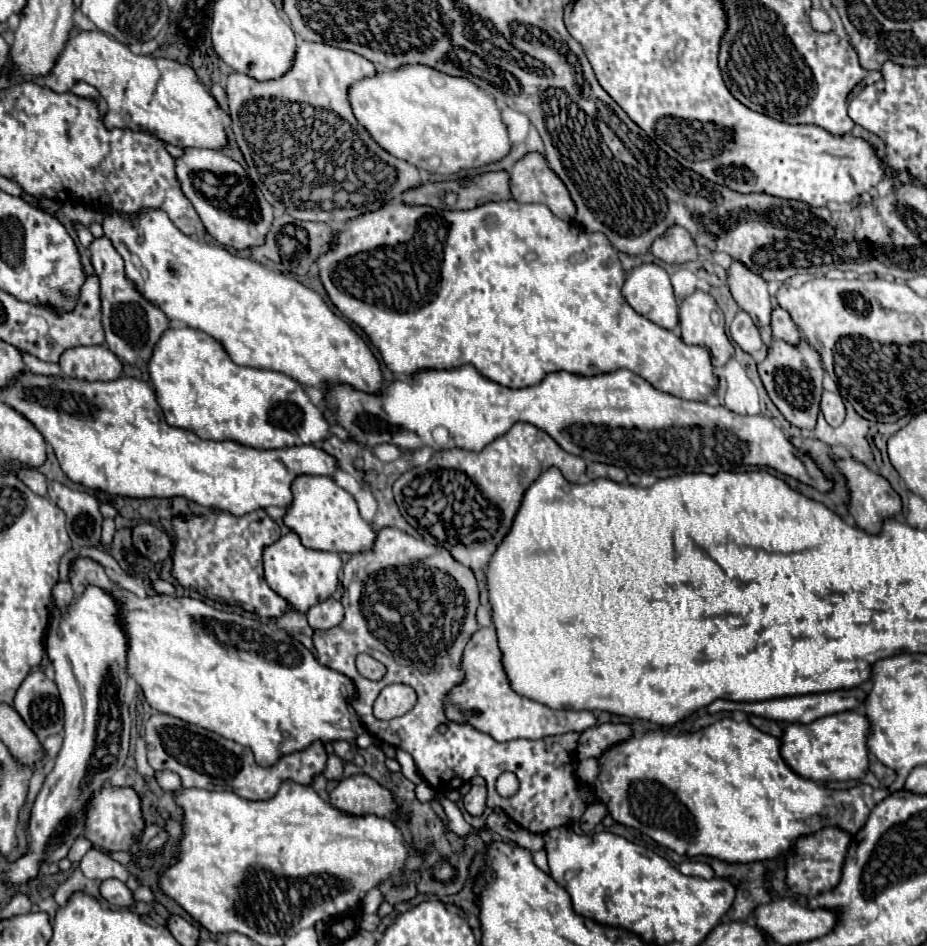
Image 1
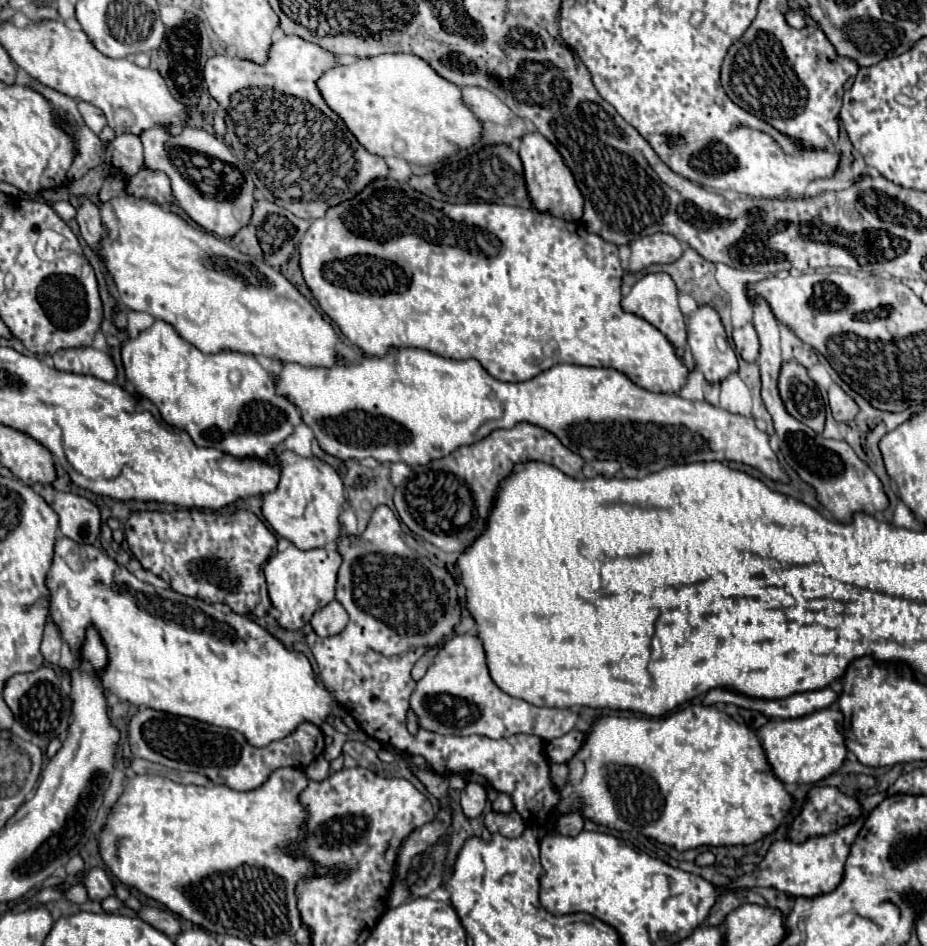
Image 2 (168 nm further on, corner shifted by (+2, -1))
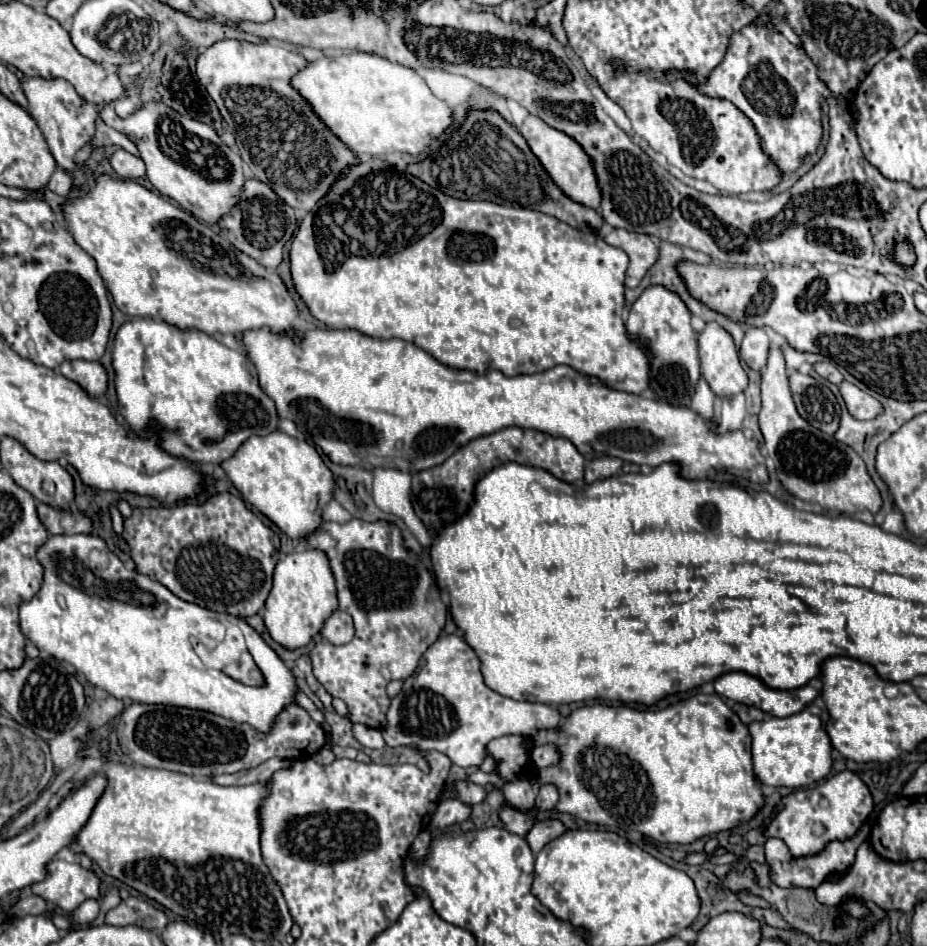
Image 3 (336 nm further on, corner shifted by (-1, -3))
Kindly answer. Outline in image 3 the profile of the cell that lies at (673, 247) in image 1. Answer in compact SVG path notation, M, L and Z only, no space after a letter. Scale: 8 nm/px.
M612 229L604 237L604 241L610 243L612 247L626 251L626 255L630 257L630 265L628 265L628 271L626 271L626 287L636 287L660 255L660 245L648 235Z

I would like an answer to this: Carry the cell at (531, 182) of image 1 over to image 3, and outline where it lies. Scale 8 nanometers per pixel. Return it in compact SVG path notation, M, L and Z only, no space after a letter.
M528 115L524 123L518 127L518 131L526 139L532 153L538 157L538 161L542 163L550 179L556 183L556 187L574 203L580 203L584 207L592 207L594 211L598 211L598 203L600 203L598 183L594 179L594 169L590 167L590 159L586 159L586 153L582 151L582 147L578 147L574 139L570 139L562 131L554 131L552 127L548 127L546 123L542 123L542 119L534 115Z

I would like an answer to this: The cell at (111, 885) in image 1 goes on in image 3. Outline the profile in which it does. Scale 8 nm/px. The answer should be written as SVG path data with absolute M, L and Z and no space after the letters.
M54 859L46 879L32 885L32 891L62 911L72 913L86 899L100 899L100 877L92 869Z

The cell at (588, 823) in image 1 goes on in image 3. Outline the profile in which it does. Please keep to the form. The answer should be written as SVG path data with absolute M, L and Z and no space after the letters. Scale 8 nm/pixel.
M546 819L546 821L536 823L536 825L530 829L530 833L526 835L526 841L528 841L532 853L538 855L538 851L540 851L546 843L550 843L552 839L564 835L566 831L568 831L568 827L566 827L560 819Z

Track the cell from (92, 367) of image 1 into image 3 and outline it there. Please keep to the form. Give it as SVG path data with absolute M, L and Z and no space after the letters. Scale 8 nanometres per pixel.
M66 361L60 365L60 373L66 375L66 379L82 385L96 399L108 389L108 373L100 361Z

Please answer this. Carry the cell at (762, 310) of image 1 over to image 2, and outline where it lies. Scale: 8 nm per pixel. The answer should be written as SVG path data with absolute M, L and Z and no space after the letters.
M757 297L755 303L751 301L751 307L755 313L755 331L761 341L761 351L757 357L757 365L761 369L761 397L773 419L773 427L779 437L779 451L783 453L787 465L801 477L803 483L815 489L817 501L841 523L849 523L851 515L857 511L869 513L869 515L885 511L889 505L889 499L883 493L883 485L879 477L869 469L869 465L863 463L845 441L823 439L813 429L799 423L795 417L787 413L777 389L777 377L783 363L781 345L779 345L779 323L761 297Z

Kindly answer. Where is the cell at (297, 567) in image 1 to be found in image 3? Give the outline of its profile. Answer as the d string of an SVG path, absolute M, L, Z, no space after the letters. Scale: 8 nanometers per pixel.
M318 549L290 553L274 569L274 585L266 599L264 623L270 637L286 649L298 649L322 629L322 623L338 609L336 585L328 555Z

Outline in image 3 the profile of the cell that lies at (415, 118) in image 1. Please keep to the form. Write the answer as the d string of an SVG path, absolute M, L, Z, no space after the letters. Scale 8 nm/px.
M356 51L310 61L294 77L294 87L354 153L410 153L416 157L454 123L454 111L430 91L414 69L374 53Z

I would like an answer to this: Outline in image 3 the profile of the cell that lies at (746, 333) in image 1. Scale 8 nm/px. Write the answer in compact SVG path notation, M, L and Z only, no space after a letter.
M752 327L744 335L744 341L740 345L740 357L746 361L746 365L750 369L760 371L766 365L768 347L770 347L770 341L768 341L766 333L758 327Z

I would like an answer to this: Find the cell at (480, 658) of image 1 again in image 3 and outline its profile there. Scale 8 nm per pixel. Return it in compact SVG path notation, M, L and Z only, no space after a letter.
M442 635L438 643L434 643L426 651L424 665L420 667L420 671L408 677L404 681L402 693L392 699L392 705L388 711L388 727L382 731L382 735L388 747L416 745L418 749L426 749L426 751L436 749L446 757L450 757L450 761L458 767L478 767L486 757L484 747L488 741L498 739L502 735L534 737L540 729L558 729L560 723L562 723L562 715L556 705L514 701L486 687L480 671L480 659L472 651L472 647L458 635Z

